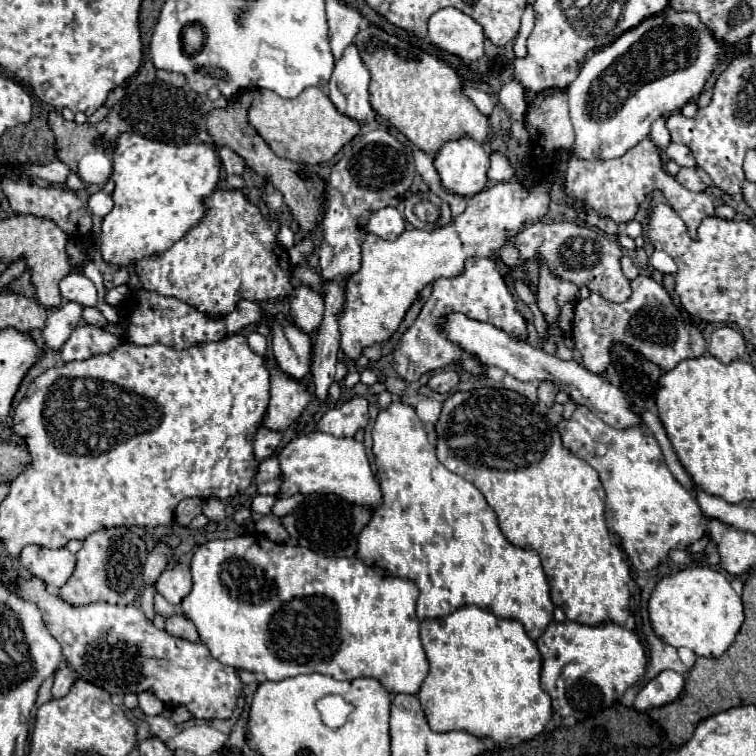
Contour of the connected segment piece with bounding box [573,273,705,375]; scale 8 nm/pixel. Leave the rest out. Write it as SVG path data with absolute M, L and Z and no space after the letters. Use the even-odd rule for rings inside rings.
M637 275L631 281L631 297L625 303L611 303L601 295L591 293L589 299L577 301L575 319L573 319L573 341L575 349L583 355L583 365L601 375L611 357L611 343L627 343L633 351L647 355L653 363L661 367L661 371L669 371L683 359L701 357L705 353L705 339L697 327L693 327L685 313L677 309L671 301L671 295L665 291L661 283L657 283L649 275Z

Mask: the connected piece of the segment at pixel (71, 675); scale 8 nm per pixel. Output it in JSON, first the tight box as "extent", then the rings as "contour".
{"extent":[53,665,75,697],"contour":[[[63,665],[57,673],[55,673],[55,685],[53,685],[53,697],[63,697],[67,695],[67,691],[71,689],[73,681],[75,681],[75,671],[69,665]]]}

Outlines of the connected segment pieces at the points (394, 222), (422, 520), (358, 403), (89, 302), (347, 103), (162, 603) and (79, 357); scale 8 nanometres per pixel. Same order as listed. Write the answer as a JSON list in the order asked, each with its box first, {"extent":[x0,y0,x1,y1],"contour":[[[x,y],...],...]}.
[{"extent":[367,207,405,241],"contour":[[[385,207],[375,213],[371,213],[371,219],[367,223],[369,233],[379,235],[381,239],[395,241],[405,231],[405,219],[395,207]]]},{"extent":[357,401,555,639],"contour":[[[393,401],[387,409],[379,411],[373,429],[373,455],[377,473],[381,477],[383,501],[375,507],[369,525],[359,533],[357,559],[369,567],[377,565],[393,577],[415,581],[419,587],[419,619],[443,617],[461,605],[477,605],[485,611],[491,611],[493,615],[521,621],[527,635],[537,639],[547,629],[547,623],[553,621],[555,609],[539,555],[533,549],[511,545],[501,533],[497,515],[481,491],[437,461],[435,447],[427,441],[423,423],[411,405]]]},{"extent":[317,397,369,437],"contour":[[[353,397],[341,407],[329,409],[319,425],[317,431],[335,435],[335,437],[353,437],[359,429],[363,429],[369,421],[369,403],[365,397]]]},{"extent":[59,271,97,307],"contour":[[[73,271],[73,275],[67,275],[59,283],[59,289],[63,299],[83,303],[83,307],[95,307],[97,303],[97,289],[93,281],[87,279],[85,275],[79,275],[79,271]]]},{"extent":[327,45,375,125],"contour":[[[349,45],[343,57],[335,63],[327,91],[339,113],[365,125],[375,119],[369,105],[369,71],[359,59],[357,47]]]},{"extent":[155,593,177,619],"contour":[[[157,593],[157,595],[155,595],[155,611],[157,611],[163,619],[169,619],[169,617],[173,617],[173,615],[177,613],[177,607],[171,605],[171,603],[167,603],[167,601]]]},{"extent":[61,325,119,361],"contour":[[[81,325],[77,327],[67,343],[61,347],[63,361],[83,361],[95,355],[103,355],[113,351],[119,345],[119,339],[111,335],[105,329],[99,329],[95,325]]]}]

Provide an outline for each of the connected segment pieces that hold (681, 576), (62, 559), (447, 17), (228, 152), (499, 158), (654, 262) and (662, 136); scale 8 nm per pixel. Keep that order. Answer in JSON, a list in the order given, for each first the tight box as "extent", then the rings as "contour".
[{"extent":[649,565,743,657],"contour":[[[695,565],[663,577],[649,599],[649,621],[655,635],[671,647],[687,647],[701,657],[721,657],[743,623],[743,603],[729,579],[707,565]]]},{"extent":[19,545,75,587],"contour":[[[27,545],[19,555],[19,565],[31,575],[41,577],[47,585],[63,587],[75,569],[75,555],[61,549],[45,549],[39,545]]]},{"extent":[429,7,483,61],"contour":[[[455,7],[439,9],[429,19],[429,39],[433,45],[463,61],[477,61],[483,57],[483,27]]]},{"extent":[219,147,245,175],"contour":[[[221,147],[219,157],[223,161],[223,168],[227,175],[241,175],[245,171],[245,161],[233,149]]]},{"extent":[487,151,515,183],"contour":[[[493,151],[489,155],[491,159],[491,167],[489,167],[489,173],[487,177],[495,183],[499,181],[509,181],[513,175],[515,175],[515,169],[513,169],[513,163],[511,159],[505,155],[505,153],[499,153],[499,151]]]},{"extent":[649,251,677,275],"contour":[[[655,251],[655,253],[651,255],[649,263],[651,263],[651,267],[655,267],[655,269],[661,271],[661,273],[671,273],[671,275],[677,273],[675,261],[673,261],[667,253],[663,253],[663,251]]]},{"extent":[651,119,671,149],"contour":[[[657,119],[653,125],[651,125],[651,135],[653,143],[659,147],[659,149],[665,149],[669,143],[671,143],[671,135],[665,127],[665,119]]]}]

